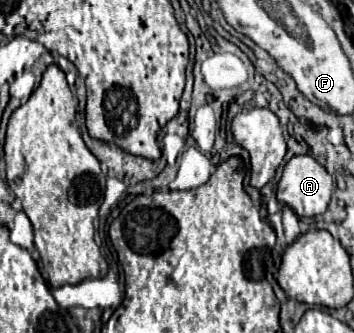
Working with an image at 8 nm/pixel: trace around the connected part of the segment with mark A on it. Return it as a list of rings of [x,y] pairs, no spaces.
[[[296,155],[292,157],[282,173],[282,179],[278,183],[278,201],[286,203],[290,209],[294,209],[294,213],[298,217],[314,217],[314,215],[322,215],[328,209],[330,197],[334,193],[336,185],[332,175],[324,169],[324,165],[320,165],[314,157],[310,155]]]

